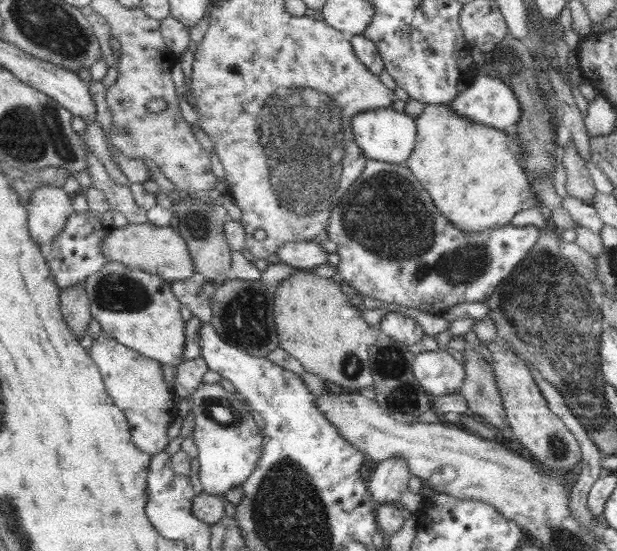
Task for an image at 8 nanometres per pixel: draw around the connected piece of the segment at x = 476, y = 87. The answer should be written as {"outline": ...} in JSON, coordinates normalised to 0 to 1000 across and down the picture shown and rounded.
{"outline":[[[776,132],[750,165],[744,165],[723,192],[733,196],[737,207],[757,218],[775,221],[783,229],[797,229],[806,236],[818,236],[835,229],[841,214],[843,196],[828,162],[806,142]]]}

